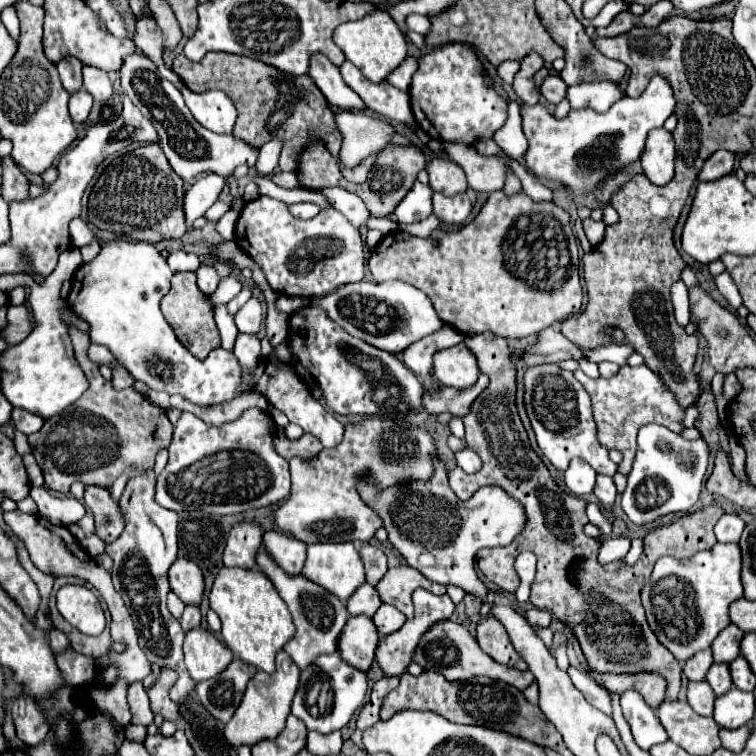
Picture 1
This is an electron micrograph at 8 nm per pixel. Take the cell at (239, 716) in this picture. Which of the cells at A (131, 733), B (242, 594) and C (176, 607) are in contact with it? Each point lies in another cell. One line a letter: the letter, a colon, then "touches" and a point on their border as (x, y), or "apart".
A: apart
B: touches (274, 665)
C: apart

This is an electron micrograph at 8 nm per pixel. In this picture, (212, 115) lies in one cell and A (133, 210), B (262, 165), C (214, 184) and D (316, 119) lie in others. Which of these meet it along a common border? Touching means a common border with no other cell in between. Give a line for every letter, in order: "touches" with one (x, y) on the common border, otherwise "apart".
A: apart
B: apart
C: apart
D: touches (225, 95)

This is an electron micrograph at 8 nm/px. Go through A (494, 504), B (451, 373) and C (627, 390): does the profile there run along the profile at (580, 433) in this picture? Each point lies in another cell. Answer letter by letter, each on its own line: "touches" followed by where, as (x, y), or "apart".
A: apart
B: apart
C: touches (592, 411)

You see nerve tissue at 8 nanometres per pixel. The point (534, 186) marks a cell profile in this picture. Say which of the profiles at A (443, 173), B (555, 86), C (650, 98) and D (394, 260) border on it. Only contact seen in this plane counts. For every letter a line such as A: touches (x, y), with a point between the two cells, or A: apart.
A: apart
B: apart
C: touches (535, 175)
D: touches (534, 200)

